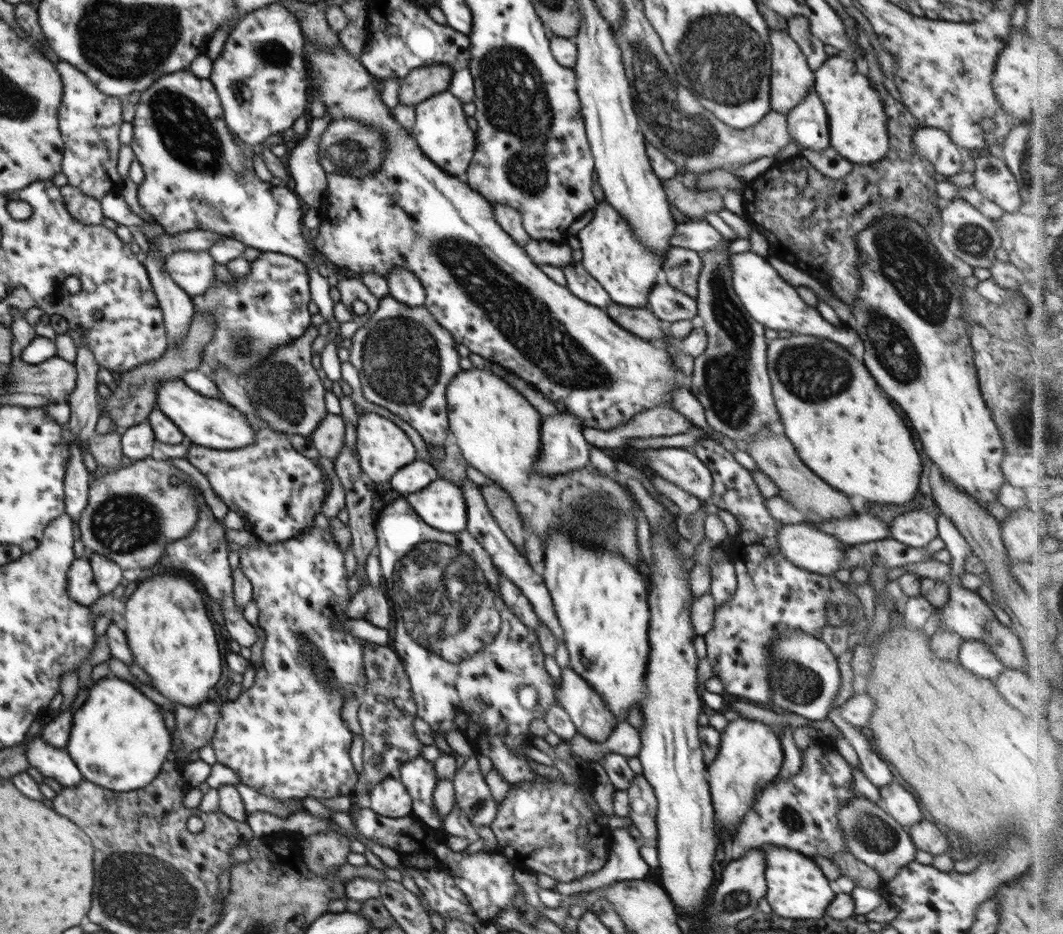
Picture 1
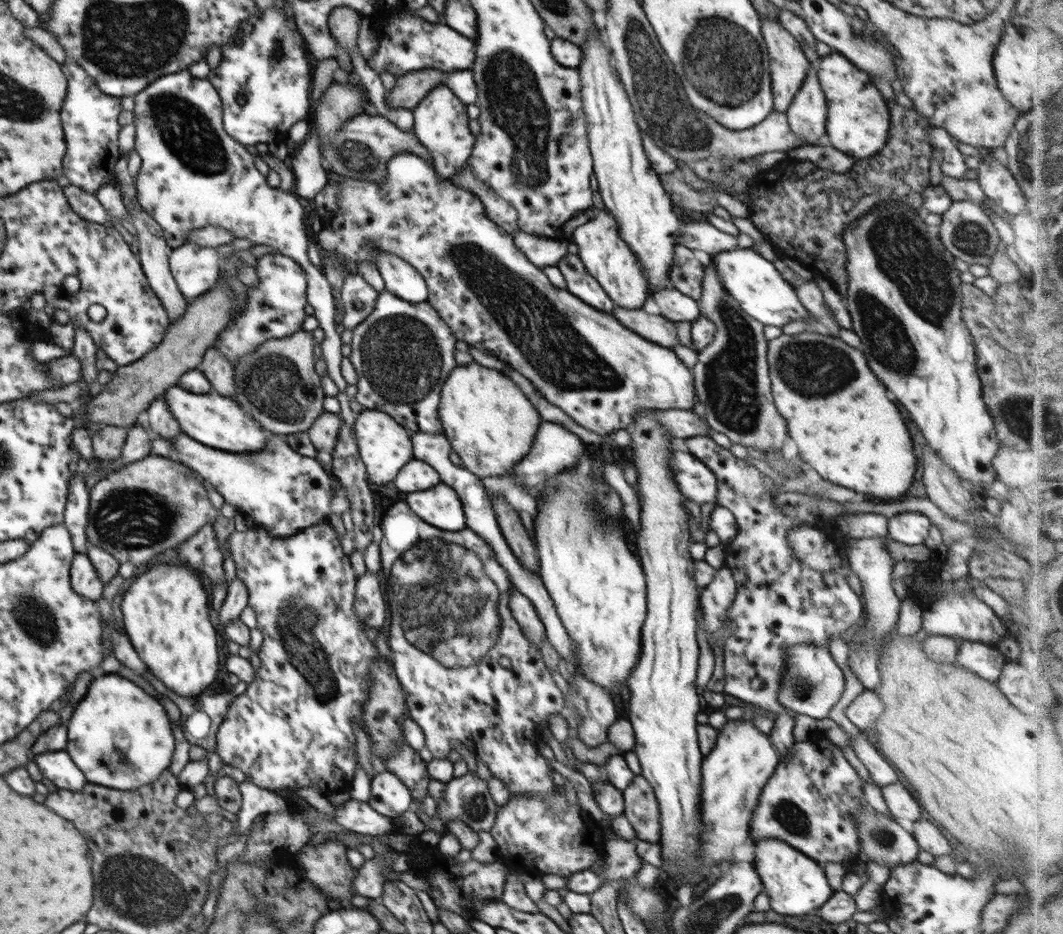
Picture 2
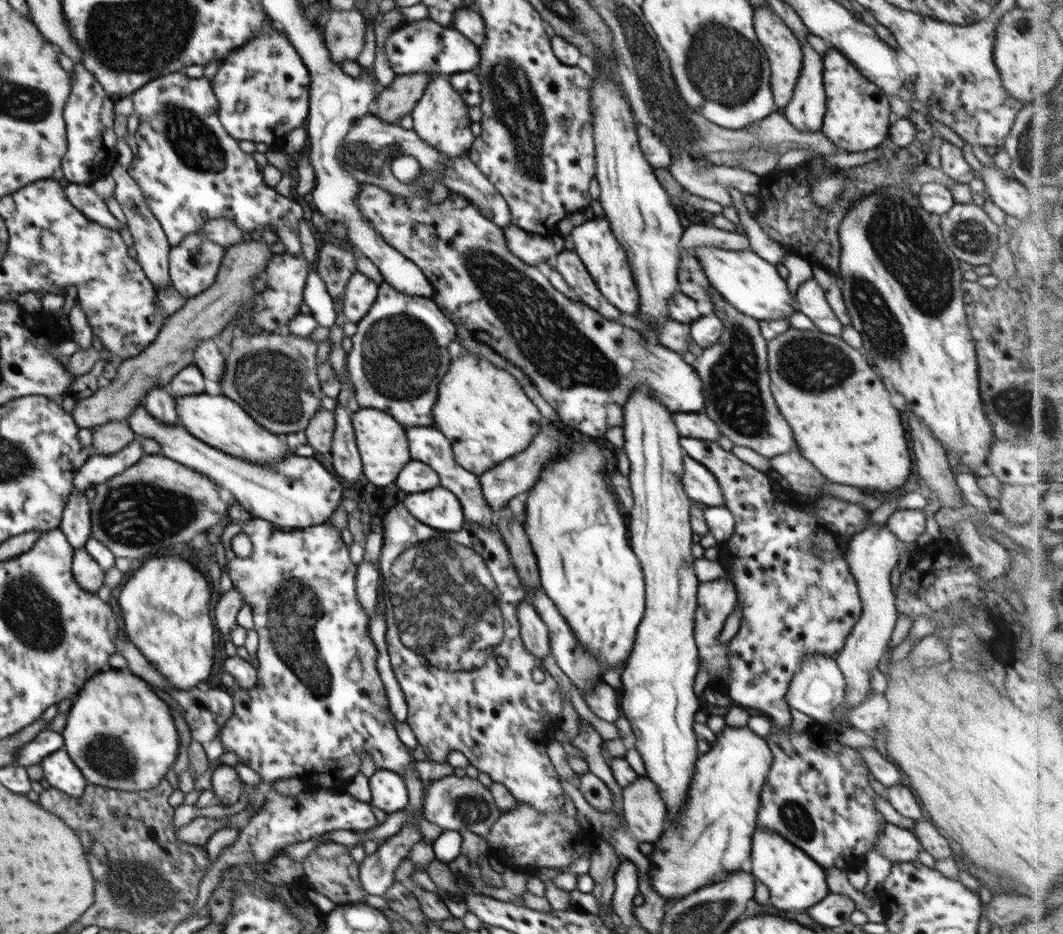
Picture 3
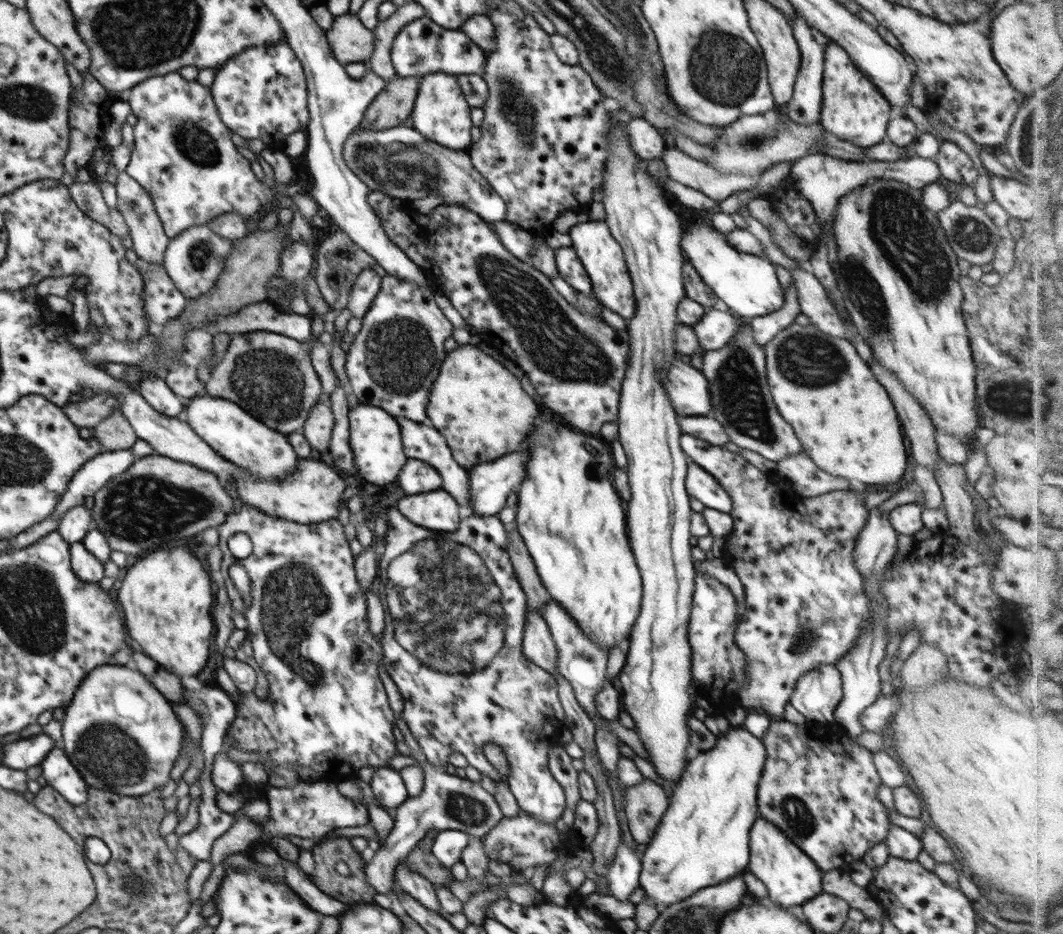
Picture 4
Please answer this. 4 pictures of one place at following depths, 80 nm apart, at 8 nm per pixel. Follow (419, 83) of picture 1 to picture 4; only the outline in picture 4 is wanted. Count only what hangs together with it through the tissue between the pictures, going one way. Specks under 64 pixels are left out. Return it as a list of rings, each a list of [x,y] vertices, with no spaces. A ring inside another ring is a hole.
[[[396,76],[377,94],[356,129],[380,130],[402,125],[411,116],[420,77]]]

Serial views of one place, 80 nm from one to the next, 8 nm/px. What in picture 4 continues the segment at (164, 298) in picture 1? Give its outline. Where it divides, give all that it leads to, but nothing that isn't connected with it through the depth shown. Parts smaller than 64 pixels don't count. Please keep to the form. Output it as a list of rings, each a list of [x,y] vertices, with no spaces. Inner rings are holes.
[[[118,171],[115,187],[117,192],[117,209],[122,213],[122,217],[125,218],[129,235],[134,242],[132,250],[142,261],[146,261],[148,264],[163,265],[164,252],[168,247],[169,239],[163,230],[163,224],[154,208],[151,195],[126,171]]]

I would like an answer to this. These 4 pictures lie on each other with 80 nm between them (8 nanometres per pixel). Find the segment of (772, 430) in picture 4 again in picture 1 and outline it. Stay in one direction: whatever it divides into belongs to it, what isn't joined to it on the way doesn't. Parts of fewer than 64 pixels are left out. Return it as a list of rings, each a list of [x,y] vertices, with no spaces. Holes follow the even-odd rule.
[[[716,246],[712,250],[700,252],[703,262],[698,277],[697,322],[701,323],[707,334],[707,347],[704,353],[694,360],[694,372],[688,380],[691,393],[705,410],[707,423],[717,432],[734,440],[749,442],[764,427],[770,427],[779,420],[773,401],[771,380],[767,371],[767,343],[764,337],[765,326],[756,322],[744,308],[742,301],[732,288],[733,268],[730,266],[730,246]]]

